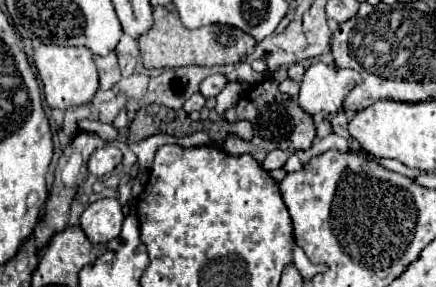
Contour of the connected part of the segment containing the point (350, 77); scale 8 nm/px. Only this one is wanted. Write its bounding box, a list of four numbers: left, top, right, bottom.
[298,62,360,116]

